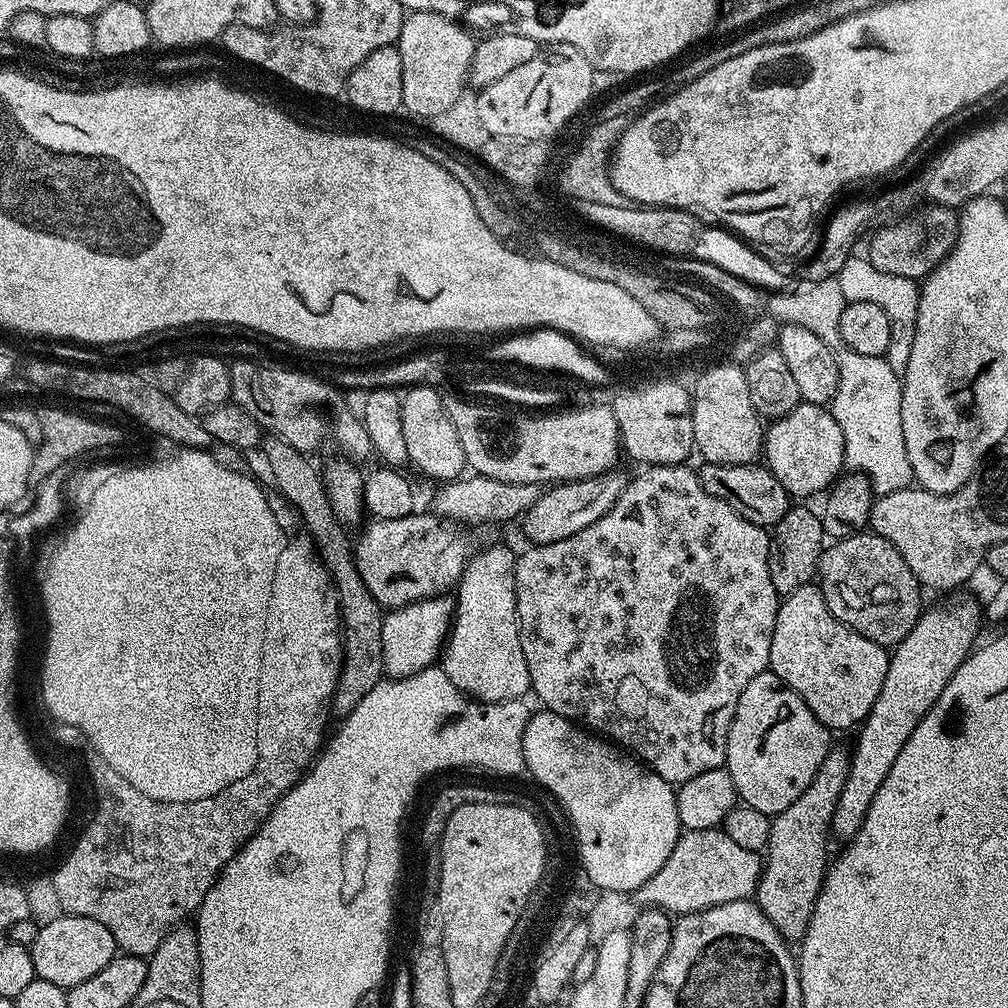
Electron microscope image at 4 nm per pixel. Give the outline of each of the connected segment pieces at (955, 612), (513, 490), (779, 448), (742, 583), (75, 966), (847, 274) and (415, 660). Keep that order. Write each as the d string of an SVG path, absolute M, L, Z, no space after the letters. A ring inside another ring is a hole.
M956 600L953 604L940 604L929 612L928 609L921 611L910 634L891 649L886 682L882 682L882 690L878 690L878 698L874 698L870 714L859 725L860 737L856 740L856 749L850 752L850 774L846 778L846 786L842 786L842 798L838 798L838 810L834 810L832 819L831 835L835 839L837 836L841 842L847 842L860 829L870 804L874 802L874 794L878 794L878 788L886 782L886 774L890 774L890 766L894 766L894 758L902 754L906 738L914 734L914 726L922 722L930 706L938 702L958 666L972 655L980 624L982 608L979 603Z
M465 475L459 480L443 483L432 500L431 511L435 515L460 526L468 524L498 524L502 520L523 517L526 510L538 502L542 493L541 485L498 482L494 478Z
M801 403L790 414L771 421L762 449L766 467L782 482L789 497L812 496L836 483L844 468L844 439L838 422L823 404ZM768 459L768 460L767 460Z
M687 463L645 467L637 476L631 477L618 502L614 502L611 510L598 518L594 526L586 526L586 530L570 534L570 538L562 538L562 542L525 547L525 552L521 551L516 558L516 617L534 696L536 692L547 711L607 738L613 745L639 758L673 786L690 782L690 778L698 778L698 774L706 774L706 770L725 767L728 731L738 698L742 698L742 690L746 690L758 674L769 671L770 638L774 634L774 622L782 599L774 590L774 582L770 582L769 529L746 522L746 518L739 516L725 500L706 494L699 475L688 467Z
M56 914L49 924L40 924L38 938L34 938L31 950L37 977L54 982L54 986L65 990L79 986L86 982L86 978L94 978L94 974L98 974L98 970L102 970L118 954L114 934L110 934L102 922L63 914Z
M859 254L851 255L835 278L838 286L842 286L842 294L847 303L874 302L874 306L882 306L882 310L886 310L886 318L890 318L890 346L883 357L886 362L890 362L890 370L903 374L906 366L910 366L910 354L914 347L914 334L918 326L920 284L910 277L884 274Z
M447 595L432 596L429 600L419 600L401 608L391 609L382 622L382 658L384 659L385 673L389 677L399 678L413 676L422 670L433 667L441 659L448 633L452 631L453 619L454 604Z

